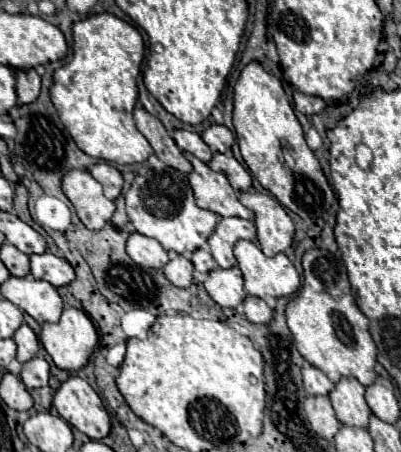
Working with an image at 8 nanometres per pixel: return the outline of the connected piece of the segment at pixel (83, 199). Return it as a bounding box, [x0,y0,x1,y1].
[61,169,115,229]

